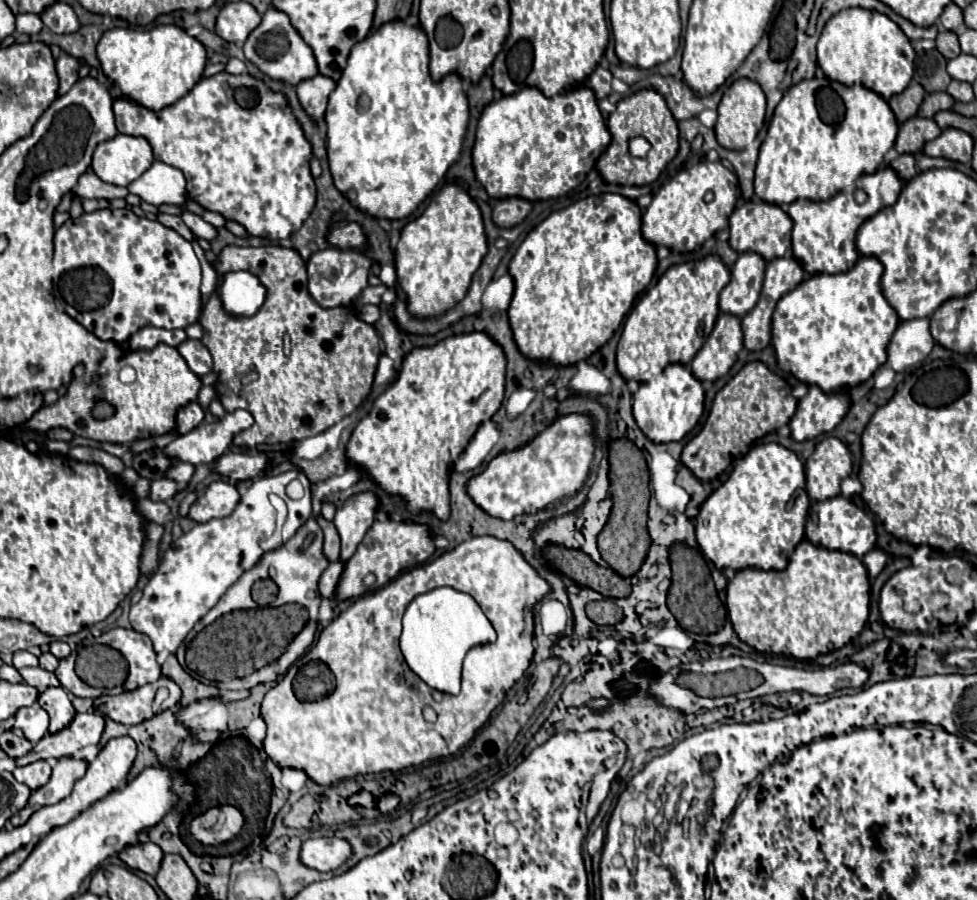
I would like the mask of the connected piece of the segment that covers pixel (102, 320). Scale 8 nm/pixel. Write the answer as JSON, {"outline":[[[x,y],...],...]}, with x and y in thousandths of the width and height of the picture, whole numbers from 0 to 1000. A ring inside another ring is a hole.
{"outline":[[[133,232],[86,237],[80,243],[70,243],[61,254],[57,254],[55,261],[53,326],[57,330],[57,339],[104,379],[129,381],[149,361],[188,366],[194,359],[201,359],[207,348],[205,310],[205,290],[197,277],[197,270],[162,246],[141,241]]]}

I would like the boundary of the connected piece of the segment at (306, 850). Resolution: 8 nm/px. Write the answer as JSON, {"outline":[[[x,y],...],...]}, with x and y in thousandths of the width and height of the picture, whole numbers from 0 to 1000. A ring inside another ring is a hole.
{"outline":[[[316,931],[309,937],[307,957],[323,968],[336,970],[346,966],[356,952],[360,943],[356,934],[348,931]]]}

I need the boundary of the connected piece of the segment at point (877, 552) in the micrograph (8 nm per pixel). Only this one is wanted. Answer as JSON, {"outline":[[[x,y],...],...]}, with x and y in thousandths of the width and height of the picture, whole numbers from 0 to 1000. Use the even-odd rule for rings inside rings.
{"outline":[[[895,608],[890,614],[886,614],[886,617],[884,617],[882,626],[886,628],[888,639],[890,639],[890,641],[897,641],[897,639],[903,634],[903,630],[905,630],[907,621],[909,621],[909,619],[907,619],[907,614],[905,614],[901,608]]]}

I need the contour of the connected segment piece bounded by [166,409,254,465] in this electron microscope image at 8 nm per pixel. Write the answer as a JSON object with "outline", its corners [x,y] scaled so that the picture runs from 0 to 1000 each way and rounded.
{"outline":[[[242,454],[219,470],[207,470],[194,481],[184,483],[170,497],[170,503],[182,512],[192,512],[197,517],[217,514],[227,508],[235,499],[237,488],[246,479],[258,474],[258,470],[260,463],[254,457]]]}

